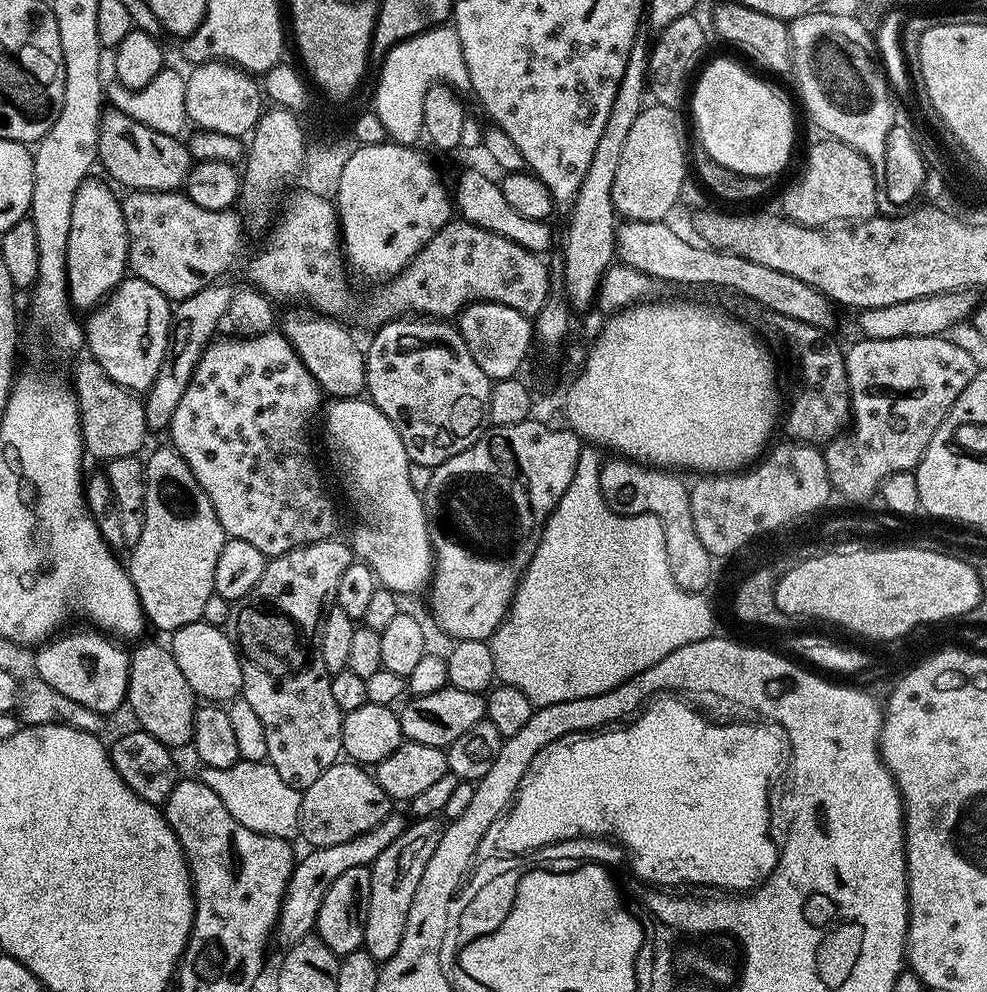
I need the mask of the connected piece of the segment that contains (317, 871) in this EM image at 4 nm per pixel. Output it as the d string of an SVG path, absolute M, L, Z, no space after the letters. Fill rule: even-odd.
M393 814L382 822L378 822L378 826L374 826L374 830L370 830L350 842L338 842L338 846L312 848L301 860L299 857L292 865L290 882L284 891L280 918L276 921L274 929L275 943L280 943L281 949L287 950L302 938L310 935L315 929L316 915L322 906L322 898L326 894L326 890L330 890L330 886L334 882L338 882L340 875L346 874L346 870L371 866L378 858L378 854L382 854L382 850L386 850L386 846L390 846L390 842L394 842L394 838L398 838L404 833L405 827L406 820L403 820L399 814Z

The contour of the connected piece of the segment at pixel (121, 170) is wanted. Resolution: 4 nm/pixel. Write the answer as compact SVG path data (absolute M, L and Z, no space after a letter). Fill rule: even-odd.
M109 107L100 116L96 155L99 167L108 171L109 181L117 180L124 190L138 192L175 192L183 189L194 163L183 139L154 130L114 107Z

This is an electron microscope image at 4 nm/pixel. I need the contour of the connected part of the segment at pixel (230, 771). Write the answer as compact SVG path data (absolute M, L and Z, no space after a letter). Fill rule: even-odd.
M237 760L234 766L225 768L201 767L198 778L218 798L222 798L222 806L235 820L242 822L250 830L258 834L266 834L274 838L292 842L300 836L300 797L301 793L286 782L282 782L282 774L274 770L267 762Z

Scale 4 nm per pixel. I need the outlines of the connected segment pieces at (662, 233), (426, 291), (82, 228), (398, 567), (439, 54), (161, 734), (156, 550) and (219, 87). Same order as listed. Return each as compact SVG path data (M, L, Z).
M624 220L616 230L617 257L634 270L652 276L665 285L709 284L712 288L729 288L732 292L749 296L754 303L761 304L769 313L781 312L790 318L801 319L802 322L825 330L832 330L835 326L837 305L817 288L810 287L790 274L770 270L770 266L750 262L732 252L696 244L683 240L668 222L659 220Z
M463 218L449 220L420 253L397 276L381 283L368 300L368 320L372 326L387 324L390 320L415 314L420 318L452 318L478 300L490 300L518 310L524 316L535 318L546 302L548 292L548 265L537 253L518 246L510 238L486 230Z
M89 178L78 186L74 194L74 210L70 214L70 238L66 242L66 278L68 299L73 309L91 310L107 300L108 295L125 279L128 266L128 231L124 221L124 205L121 197L115 196L103 179Z
M368 398L331 401L332 405L323 413L324 428L328 431L328 440L340 460L348 464L344 468L344 488L356 507L356 516L361 524L352 532L350 547L363 563L372 567L372 573L383 587L397 594L416 592L419 588L429 587L434 571L432 543L428 533L428 519L424 513L421 493L410 482L410 461L402 446L398 430L377 410Z
M437 26L429 32L403 40L389 50L387 58L379 65L378 72L380 81L376 84L375 114L385 127L389 141L409 146L415 145L416 139L421 139L424 130L422 102L430 85L441 83L457 90L467 89L470 85L462 42L452 26Z
M144 644L141 648L131 649L128 662L128 698L127 707L132 707L132 712L136 715L136 720L141 729L149 732L158 742L165 744L167 748L179 750L180 747L191 745L192 727L196 721L196 710L198 707L198 697L196 691L186 682L186 674L178 670L178 662L174 662L171 651L160 644Z
M165 446L165 448L158 449L152 457L147 457L144 465L144 481L146 482L146 506L144 507L144 521L142 522L142 538L138 538L138 542L131 545L130 552L132 552L132 557L126 560L126 567L128 569L128 577L131 578L134 590L140 599L140 605L144 607L147 623L151 627L153 624L154 627L161 628L165 634L171 634L177 628L187 624L195 624L201 619L202 610L206 607L206 598L210 598L214 594L214 566L218 566L218 554L222 554L226 533L222 522L216 517L216 511L206 494L206 490L198 482L198 478L190 470L190 466L180 457L175 448Z
M209 60L207 64L198 64L191 69L192 73L187 73L186 83L184 86L184 114L189 121L192 120L196 123L197 129L206 132L217 132L218 134L226 134L227 136L239 136L241 138L247 137L251 133L252 129L255 128L257 122L260 120L260 113L262 111L262 105L260 105L260 92L262 93L261 85L258 83L255 75L249 74L242 68L237 68L236 65L227 63L222 60Z

